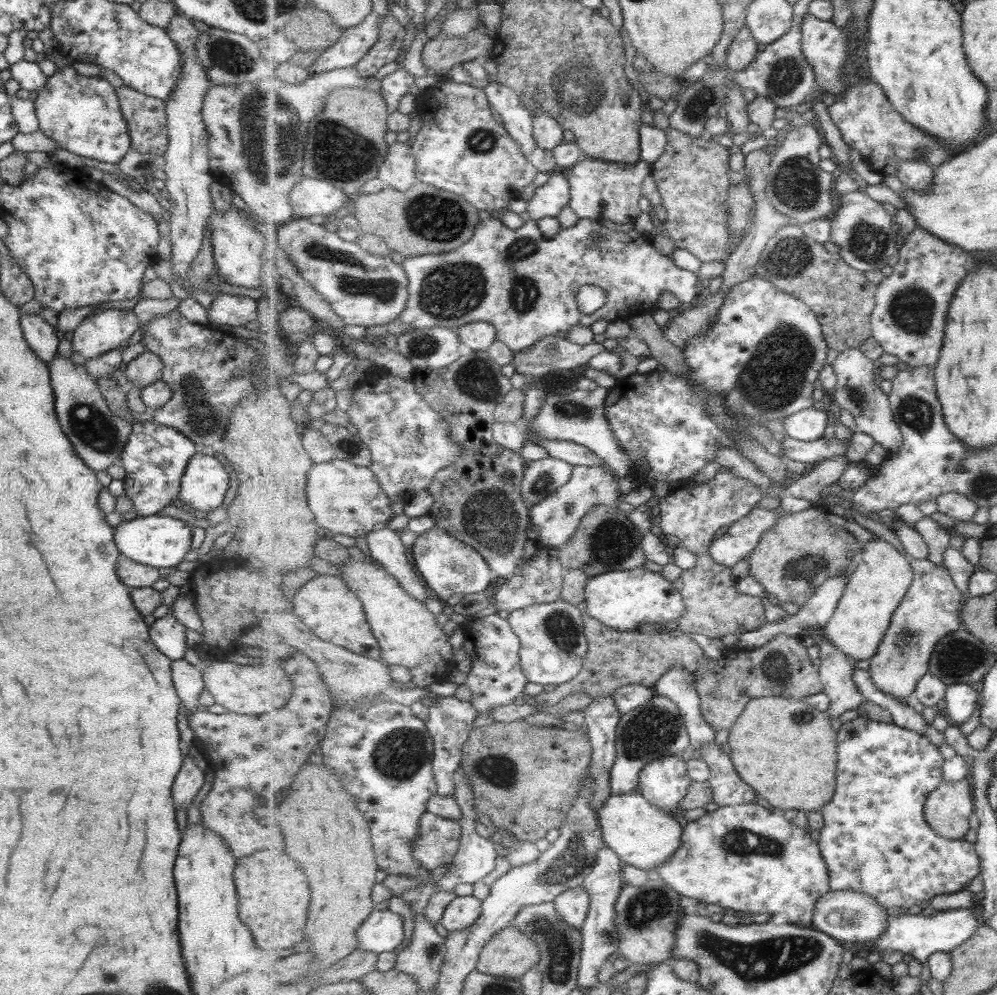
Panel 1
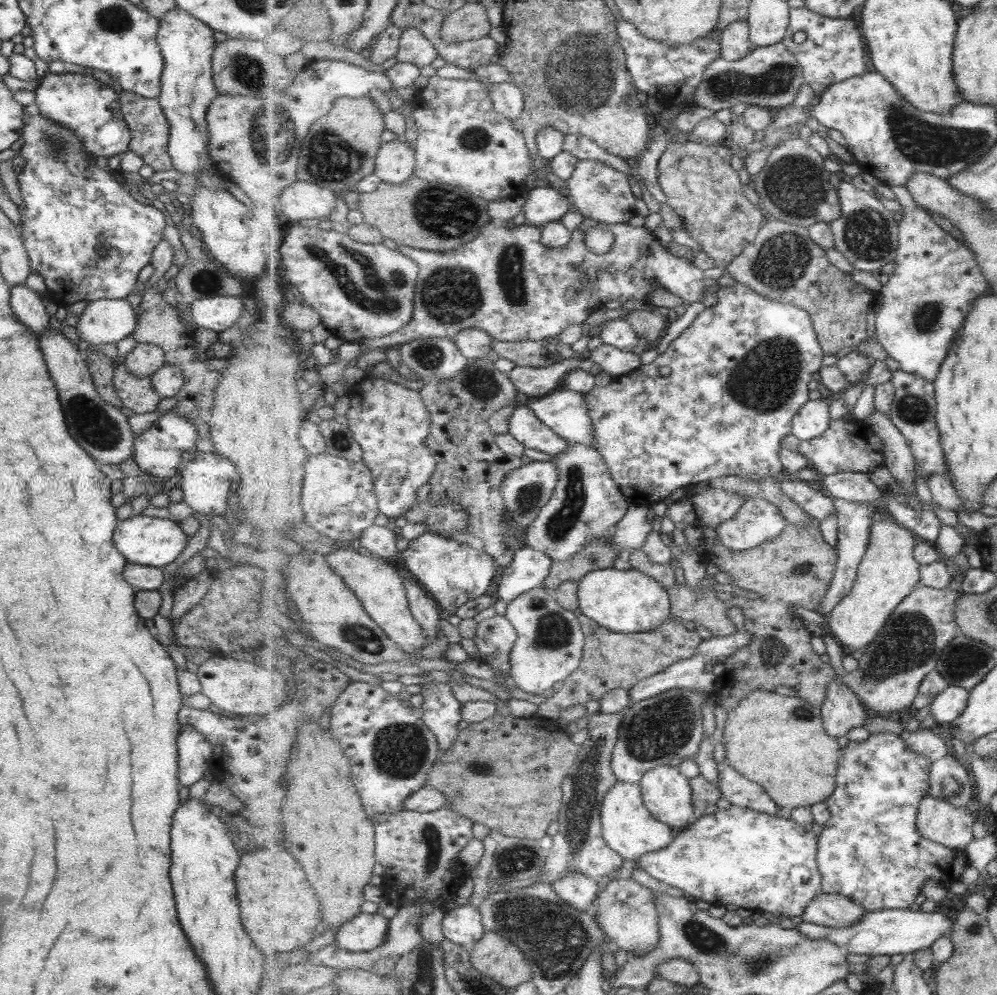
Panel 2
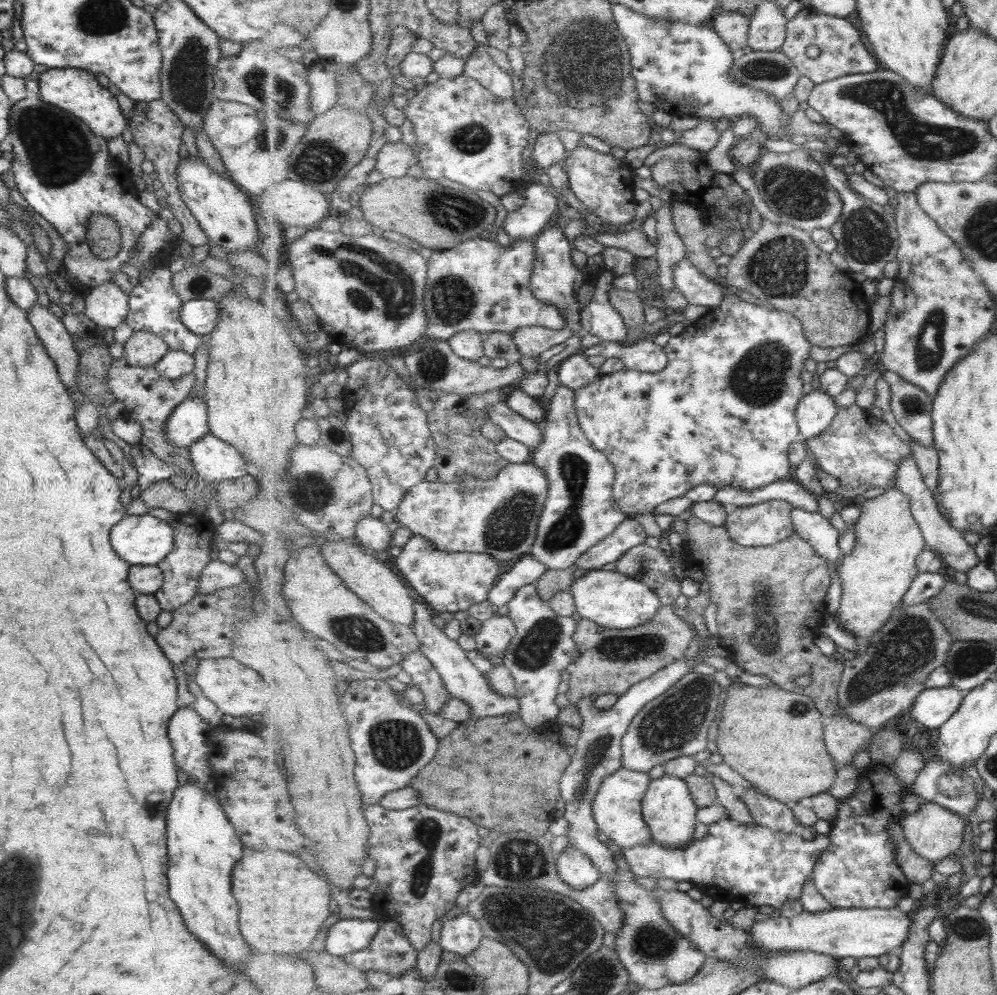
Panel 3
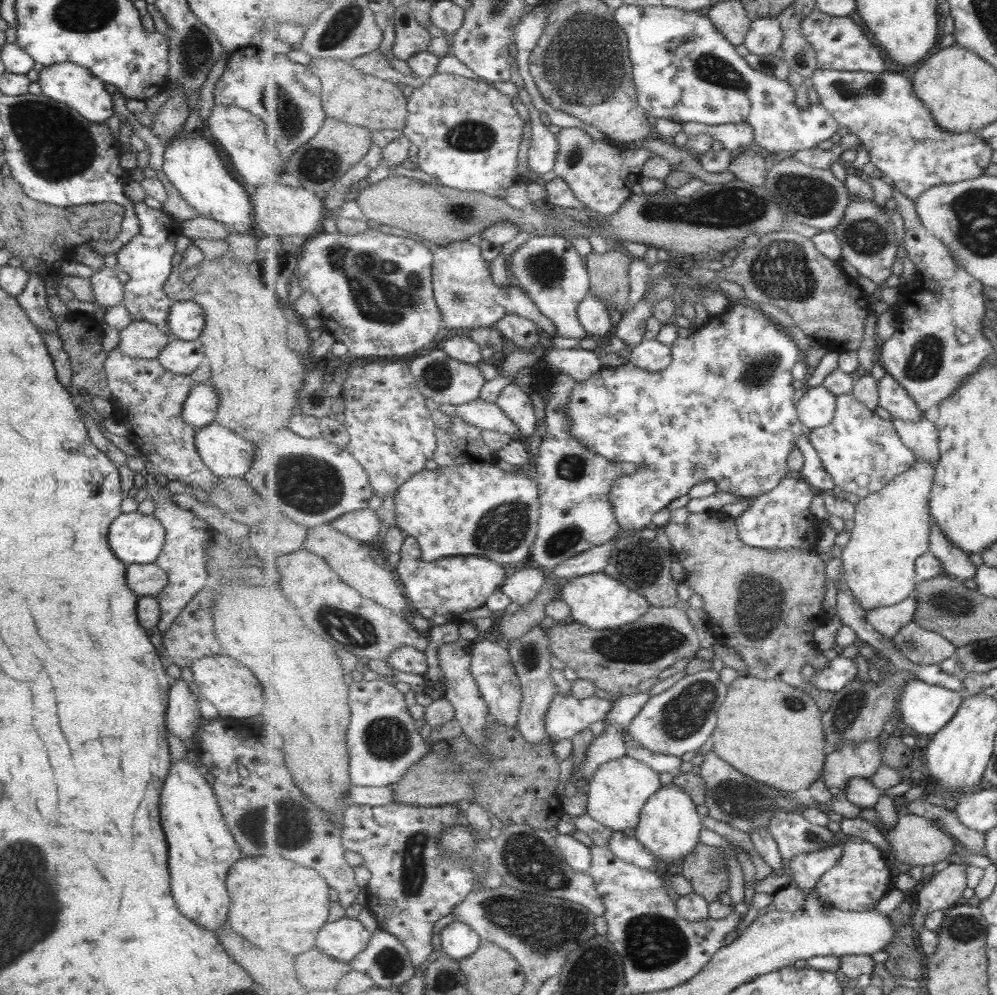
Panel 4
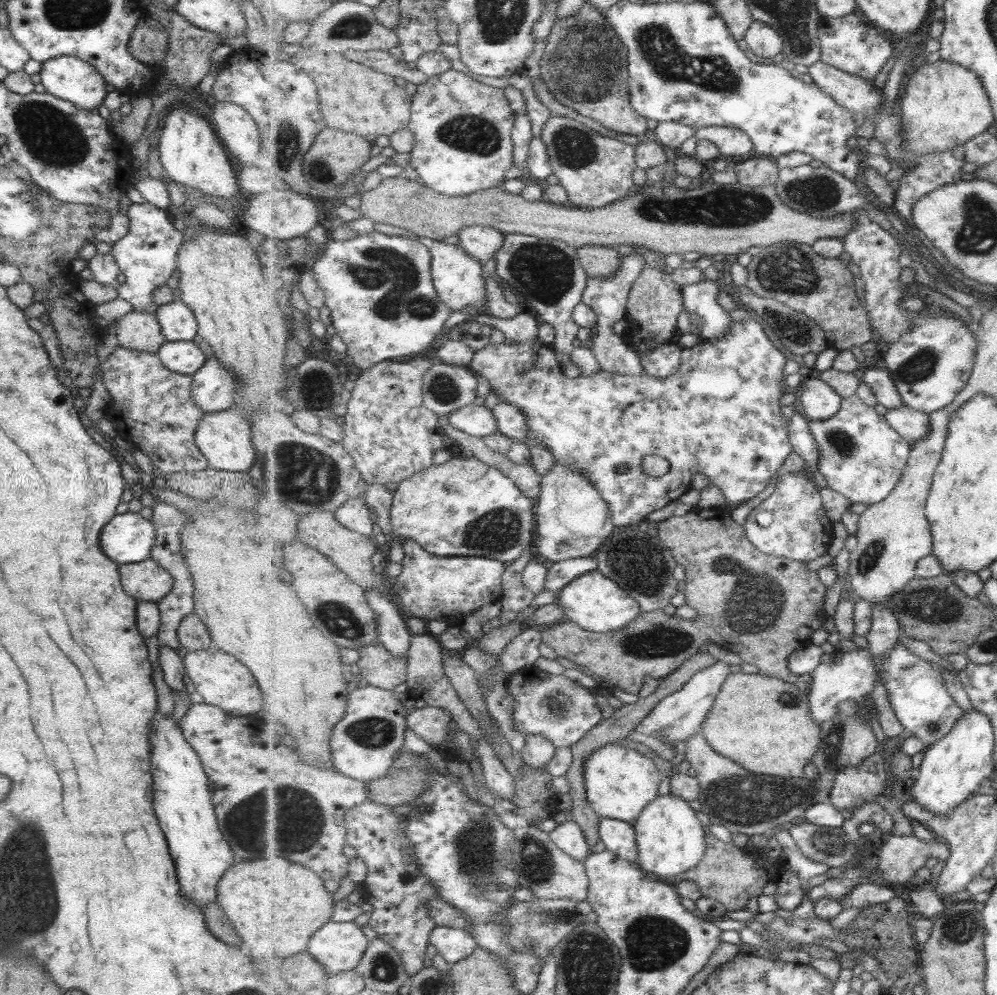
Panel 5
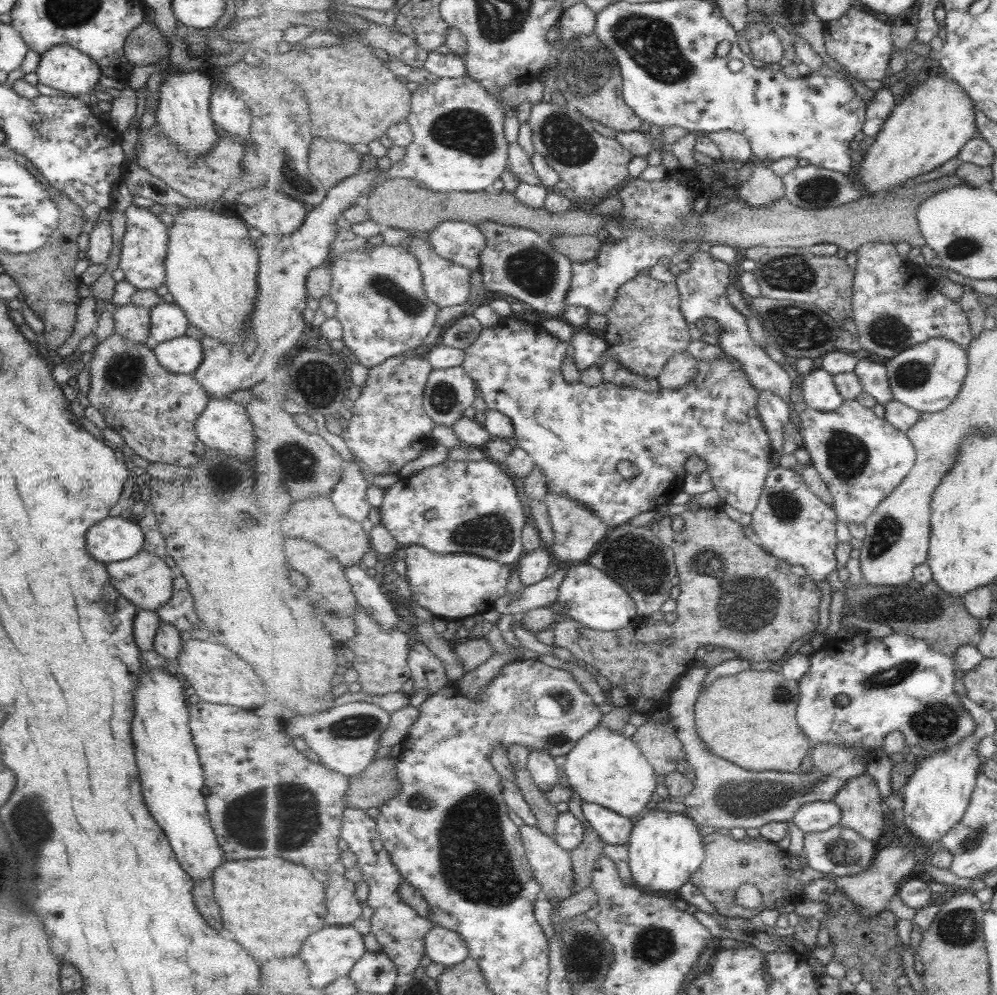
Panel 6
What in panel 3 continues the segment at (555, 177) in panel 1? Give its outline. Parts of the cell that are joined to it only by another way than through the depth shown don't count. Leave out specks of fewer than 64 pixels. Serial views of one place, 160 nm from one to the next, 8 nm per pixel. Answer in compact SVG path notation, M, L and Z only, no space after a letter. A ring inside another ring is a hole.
M529 183L525 190L526 203L513 212L507 212L502 226L512 240L527 240L538 236L559 208L559 199L551 186Z

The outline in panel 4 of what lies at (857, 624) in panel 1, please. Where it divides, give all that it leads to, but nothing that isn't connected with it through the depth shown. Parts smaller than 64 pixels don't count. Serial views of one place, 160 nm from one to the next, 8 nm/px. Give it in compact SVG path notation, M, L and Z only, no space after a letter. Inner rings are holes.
M917 460L915 468L855 505L850 542L839 552L847 585L865 610L895 607L915 594L919 582L917 559L929 553L932 545L930 495L935 477L936 468Z

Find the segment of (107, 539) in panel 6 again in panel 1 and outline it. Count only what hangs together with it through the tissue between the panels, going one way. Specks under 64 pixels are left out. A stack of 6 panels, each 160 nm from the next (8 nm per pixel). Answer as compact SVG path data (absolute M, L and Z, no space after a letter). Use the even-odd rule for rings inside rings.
M149 515L138 516L133 520L121 522L114 528L113 542L120 554L139 564L153 568L171 568L183 560L189 552L191 544L191 529L187 524L169 516Z

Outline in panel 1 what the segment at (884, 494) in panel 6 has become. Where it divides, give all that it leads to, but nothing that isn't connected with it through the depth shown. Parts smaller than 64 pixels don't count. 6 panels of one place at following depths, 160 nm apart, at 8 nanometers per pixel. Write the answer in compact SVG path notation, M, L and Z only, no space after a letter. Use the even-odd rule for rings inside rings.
M788 436L783 443L783 456L787 460L812 464L813 466L826 462L837 455L846 455L847 446L840 438L820 438L816 441L805 442Z

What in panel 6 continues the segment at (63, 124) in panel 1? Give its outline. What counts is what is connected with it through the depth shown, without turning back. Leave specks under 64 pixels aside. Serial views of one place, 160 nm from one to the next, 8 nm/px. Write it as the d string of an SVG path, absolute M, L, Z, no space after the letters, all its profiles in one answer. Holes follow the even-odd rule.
M51 46L38 59L35 69L39 84L64 92L66 96L81 94L84 99L101 75L94 60L71 46Z

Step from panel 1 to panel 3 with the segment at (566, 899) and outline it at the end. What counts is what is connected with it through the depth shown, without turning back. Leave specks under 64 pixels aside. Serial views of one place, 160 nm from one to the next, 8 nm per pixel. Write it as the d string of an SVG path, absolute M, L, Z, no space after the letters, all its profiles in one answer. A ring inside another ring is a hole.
M573 845L566 846L557 857L559 876L572 889L588 889L603 878L592 858Z

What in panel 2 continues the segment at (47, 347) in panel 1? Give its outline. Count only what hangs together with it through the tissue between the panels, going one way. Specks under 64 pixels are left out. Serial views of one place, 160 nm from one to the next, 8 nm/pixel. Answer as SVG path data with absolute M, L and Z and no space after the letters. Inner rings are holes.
M23 283L10 287L9 304L17 320L35 336L49 327L49 315L45 313L40 295Z

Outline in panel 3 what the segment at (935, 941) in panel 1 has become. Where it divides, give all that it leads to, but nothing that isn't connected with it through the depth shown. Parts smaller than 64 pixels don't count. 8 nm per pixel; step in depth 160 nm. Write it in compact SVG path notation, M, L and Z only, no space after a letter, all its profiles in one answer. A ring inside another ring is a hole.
M898 907L888 909L831 909L823 912L803 911L793 918L761 917L750 929L753 941L761 951L811 950L832 955L837 959L879 957L893 948L903 947L912 932L912 922L907 912Z

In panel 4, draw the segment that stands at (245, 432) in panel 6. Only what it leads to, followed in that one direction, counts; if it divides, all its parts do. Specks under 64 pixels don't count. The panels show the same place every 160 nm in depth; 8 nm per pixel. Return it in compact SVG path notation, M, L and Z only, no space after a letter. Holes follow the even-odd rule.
M215 421L194 431L194 446L215 478L243 477L253 463L255 445Z

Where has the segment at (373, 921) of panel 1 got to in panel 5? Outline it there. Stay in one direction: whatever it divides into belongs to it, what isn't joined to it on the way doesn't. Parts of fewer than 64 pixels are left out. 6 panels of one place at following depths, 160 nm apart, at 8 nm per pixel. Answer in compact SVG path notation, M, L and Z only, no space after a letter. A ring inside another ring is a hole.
M355 921L325 924L309 944L311 955L327 969L329 977L356 970L368 948L369 940Z

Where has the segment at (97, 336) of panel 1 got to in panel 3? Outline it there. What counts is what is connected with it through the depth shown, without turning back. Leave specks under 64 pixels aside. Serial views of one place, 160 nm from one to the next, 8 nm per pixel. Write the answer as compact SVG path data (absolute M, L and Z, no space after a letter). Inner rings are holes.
M111 281L90 288L84 297L82 314L97 326L114 329L128 311L128 296Z

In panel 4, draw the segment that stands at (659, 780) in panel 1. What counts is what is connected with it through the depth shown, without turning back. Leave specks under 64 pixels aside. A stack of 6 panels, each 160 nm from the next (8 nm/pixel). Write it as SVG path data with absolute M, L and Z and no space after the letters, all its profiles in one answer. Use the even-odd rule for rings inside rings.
M671 782L663 785L645 804L640 814L640 824L633 832L643 846L648 847L664 864L675 864L688 857L699 844L703 830L702 816L697 812L697 804L687 791Z

